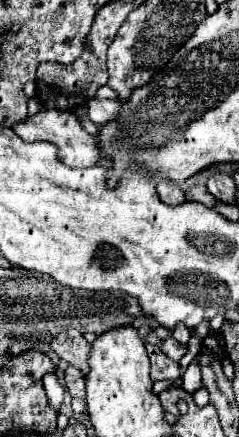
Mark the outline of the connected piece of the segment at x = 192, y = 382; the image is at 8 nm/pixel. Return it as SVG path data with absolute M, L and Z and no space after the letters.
M194 362L188 366L182 382L184 382L182 388L184 388L186 392L190 392L190 394L194 394L194 392L202 386L202 382L200 382L200 372L198 372L198 366L194 366Z

